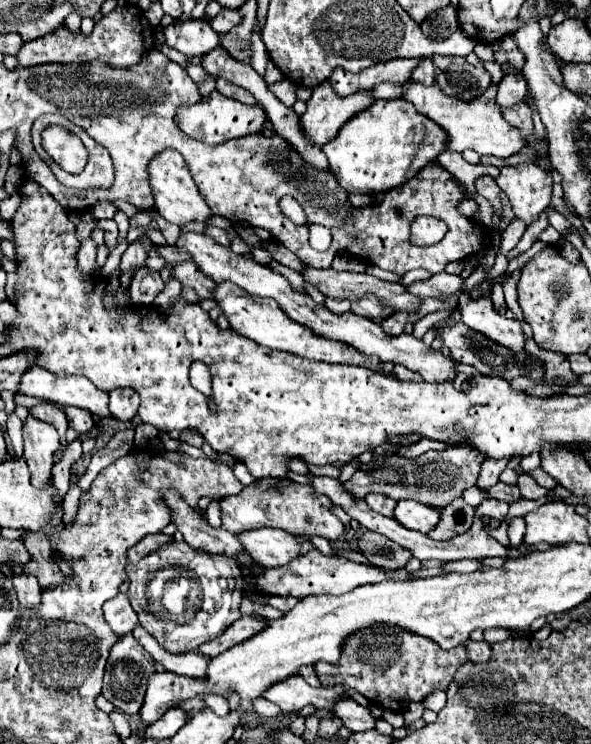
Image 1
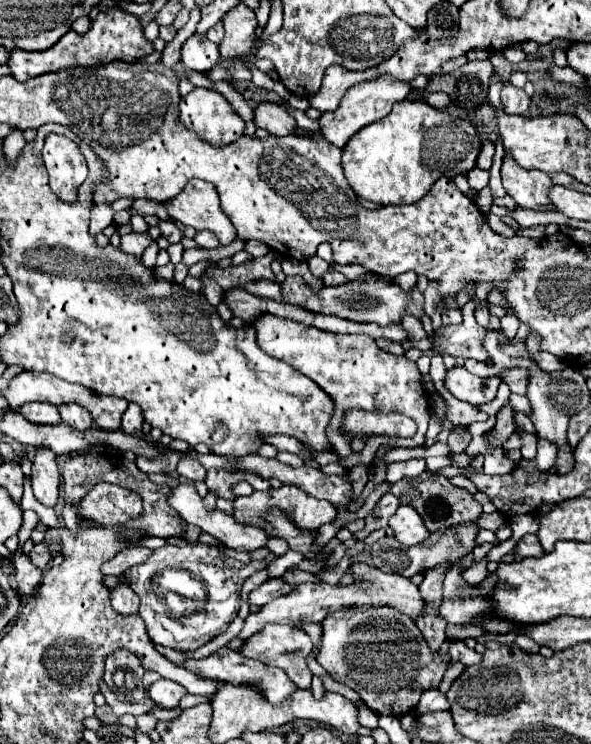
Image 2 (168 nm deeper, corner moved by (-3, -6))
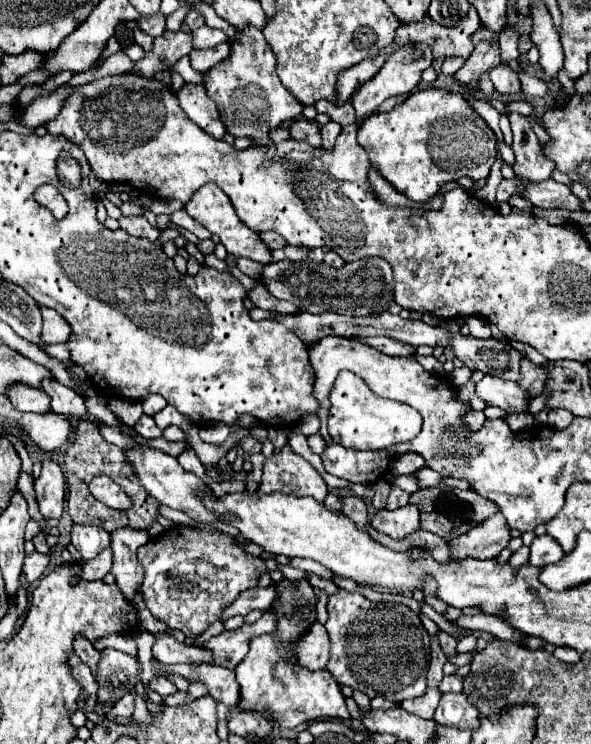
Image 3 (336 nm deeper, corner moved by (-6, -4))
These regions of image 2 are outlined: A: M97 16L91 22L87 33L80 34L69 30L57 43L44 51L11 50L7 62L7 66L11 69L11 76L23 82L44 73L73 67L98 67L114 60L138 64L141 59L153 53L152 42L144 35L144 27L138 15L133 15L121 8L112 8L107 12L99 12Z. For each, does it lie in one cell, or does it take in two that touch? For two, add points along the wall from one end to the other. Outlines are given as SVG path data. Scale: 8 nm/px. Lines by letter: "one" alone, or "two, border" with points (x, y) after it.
A: one

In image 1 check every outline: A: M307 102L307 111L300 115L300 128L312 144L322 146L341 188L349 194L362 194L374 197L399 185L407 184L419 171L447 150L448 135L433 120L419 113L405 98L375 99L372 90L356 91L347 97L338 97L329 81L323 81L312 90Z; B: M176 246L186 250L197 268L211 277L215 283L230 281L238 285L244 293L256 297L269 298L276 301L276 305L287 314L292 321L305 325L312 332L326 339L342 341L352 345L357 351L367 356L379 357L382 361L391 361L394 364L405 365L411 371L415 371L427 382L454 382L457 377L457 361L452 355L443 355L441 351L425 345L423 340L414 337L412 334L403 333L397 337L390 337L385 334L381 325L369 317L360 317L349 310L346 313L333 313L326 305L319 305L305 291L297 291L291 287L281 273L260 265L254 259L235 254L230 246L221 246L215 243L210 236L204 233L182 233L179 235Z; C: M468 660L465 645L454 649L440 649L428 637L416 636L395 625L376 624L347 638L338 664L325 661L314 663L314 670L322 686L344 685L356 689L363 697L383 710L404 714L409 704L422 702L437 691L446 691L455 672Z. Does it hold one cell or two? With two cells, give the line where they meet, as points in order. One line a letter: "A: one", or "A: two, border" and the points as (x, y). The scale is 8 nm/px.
A: two, border (375, 99), (367, 108), (350, 118), (331, 140), (321, 145)
B: one
C: one

